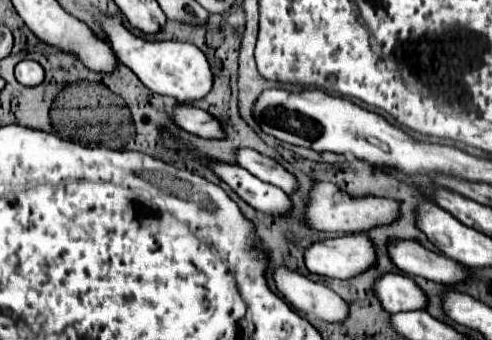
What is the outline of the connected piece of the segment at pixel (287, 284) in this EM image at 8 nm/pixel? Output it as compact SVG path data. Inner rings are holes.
M273 266L271 276L277 290L299 314L327 322L345 320L347 304L323 282L313 282L287 266Z

